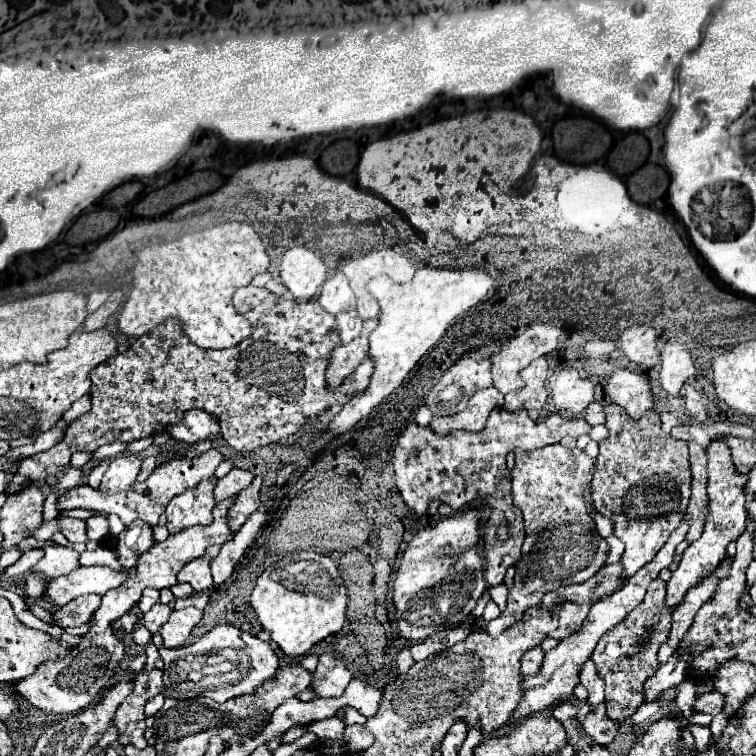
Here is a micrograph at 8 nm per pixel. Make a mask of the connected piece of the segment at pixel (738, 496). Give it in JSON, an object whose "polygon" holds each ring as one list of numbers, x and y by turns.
{"polygon":[[716,439,712,441,712,445,708,447,708,497,710,497,710,515,706,519,706,527,704,533,698,541,690,543,690,547,684,551,682,561,678,565,678,569,672,573,672,579,668,581,668,595,666,595,666,603,670,607,676,607,686,591,694,585,700,583,706,575,710,575,710,571,726,557,726,547,730,541,736,541,742,531,746,531,746,509,744,509,744,501,746,501,746,483,748,483,748,475,740,475,734,469,732,457,730,457,730,447,726,441]]}

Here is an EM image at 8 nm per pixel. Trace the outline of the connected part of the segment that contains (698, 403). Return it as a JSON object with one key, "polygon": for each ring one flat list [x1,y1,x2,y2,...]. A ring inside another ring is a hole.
{"polygon":[[692,387,684,389,684,391,682,391,682,395,684,395,684,399,686,399,686,407,688,407,690,415,692,415,698,423,706,421,706,411,704,411,704,403,702,403,700,395,698,395]]}

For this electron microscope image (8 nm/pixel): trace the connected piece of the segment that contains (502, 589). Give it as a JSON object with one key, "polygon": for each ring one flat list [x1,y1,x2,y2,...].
{"polygon":[[506,585,490,587,488,593,492,595,492,601,500,607,500,611,504,611,504,609,506,609,506,599,508,599,508,587,506,587]]}

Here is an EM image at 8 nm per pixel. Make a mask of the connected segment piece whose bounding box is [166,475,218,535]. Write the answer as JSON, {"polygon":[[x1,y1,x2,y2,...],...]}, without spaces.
{"polygon":[[212,475,212,477,204,479,198,487,176,495,168,503,168,507,166,507,168,525,166,527,168,527,170,535,180,533,186,527,212,523,212,509,216,505,216,499,214,499,216,483,218,483,218,477]]}

